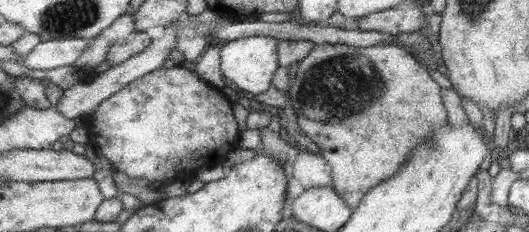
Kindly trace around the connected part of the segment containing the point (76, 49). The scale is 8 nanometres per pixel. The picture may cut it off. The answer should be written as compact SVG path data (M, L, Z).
M54 39L36 45L24 57L22 65L29 70L50 70L72 66L88 48L90 39Z

